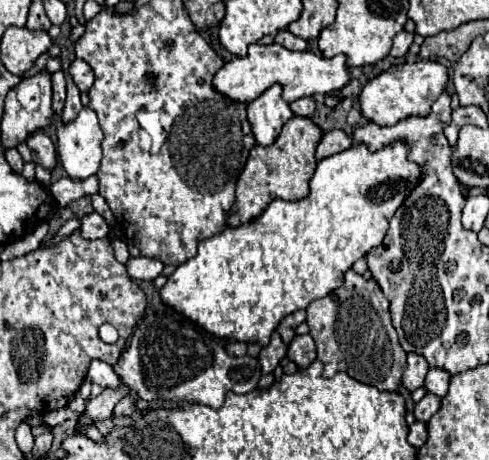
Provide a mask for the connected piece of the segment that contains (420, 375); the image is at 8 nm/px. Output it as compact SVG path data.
M408 353L408 365L406 365L406 371L402 375L402 385L408 389L408 391L416 391L418 387L424 385L424 377L428 373L430 365L426 363L426 359L418 353Z

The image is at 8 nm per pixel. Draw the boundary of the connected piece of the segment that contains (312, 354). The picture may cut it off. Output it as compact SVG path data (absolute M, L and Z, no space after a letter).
M296 335L290 345L286 357L298 365L298 369L306 369L312 361L316 361L316 343L310 335Z

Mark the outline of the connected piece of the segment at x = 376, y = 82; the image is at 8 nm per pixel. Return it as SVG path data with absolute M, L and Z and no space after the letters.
M418 61L390 67L388 71L368 81L366 87L362 89L360 93L362 115L368 121L374 121L376 125L396 125L398 121L412 115L426 117L430 113L432 103L446 89L446 83L448 83L448 69L438 61Z

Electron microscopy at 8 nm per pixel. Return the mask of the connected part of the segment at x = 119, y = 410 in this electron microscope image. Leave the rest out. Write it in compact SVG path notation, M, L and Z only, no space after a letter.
M126 395L126 397L122 397L122 399L116 403L116 407L114 407L114 417L130 417L134 409L136 409L136 407L134 407L132 397Z

